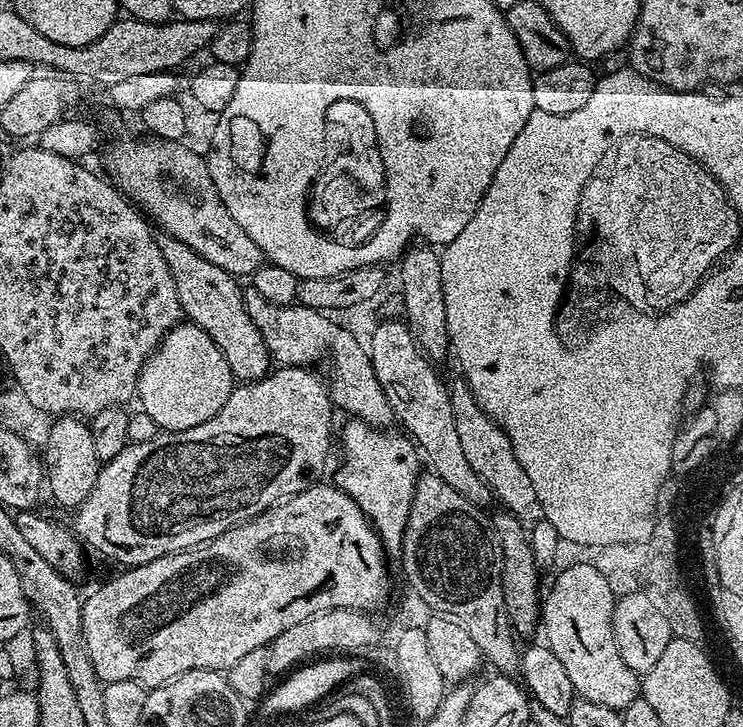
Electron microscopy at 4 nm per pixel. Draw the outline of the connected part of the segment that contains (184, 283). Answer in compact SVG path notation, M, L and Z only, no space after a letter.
M164 234L159 241L162 258L166 258L166 266L170 266L170 278L174 278L181 313L203 332L210 334L218 350L222 350L233 377L240 382L251 382L269 375L270 357L266 342L262 342L258 326L254 326L254 322L250 322L250 314L246 314L241 281L222 270L222 266L206 262L206 258L190 250L190 246L178 238Z

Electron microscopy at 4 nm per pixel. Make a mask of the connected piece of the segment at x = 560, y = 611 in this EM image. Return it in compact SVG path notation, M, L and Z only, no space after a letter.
M593 565L570 566L557 571L555 576L552 589L547 589L542 600L542 636L544 632L548 648L558 654L579 699L617 710L630 706L641 695L642 680L622 662L614 642L612 615L618 598Z

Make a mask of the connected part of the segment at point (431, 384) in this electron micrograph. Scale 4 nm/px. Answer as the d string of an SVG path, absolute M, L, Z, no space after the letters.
M385 319L377 324L372 332L370 355L374 374L390 402L393 417L398 424L400 420L401 426L405 428L401 429L414 441L427 467L442 478L446 486L458 490L462 498L487 509L488 503L493 503L494 495L478 470L470 466L470 461L462 450L462 442L458 438L458 422L454 422L449 385L440 381L440 376L436 373L437 365L424 355L420 343L403 319Z

